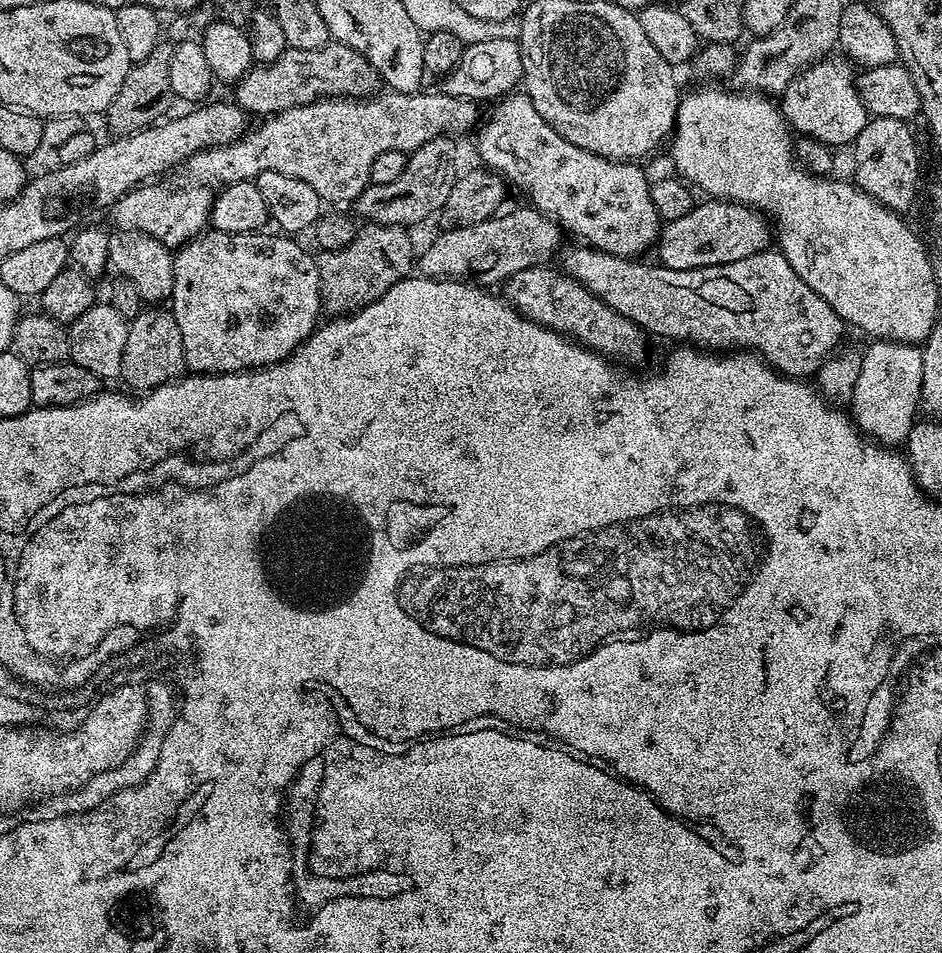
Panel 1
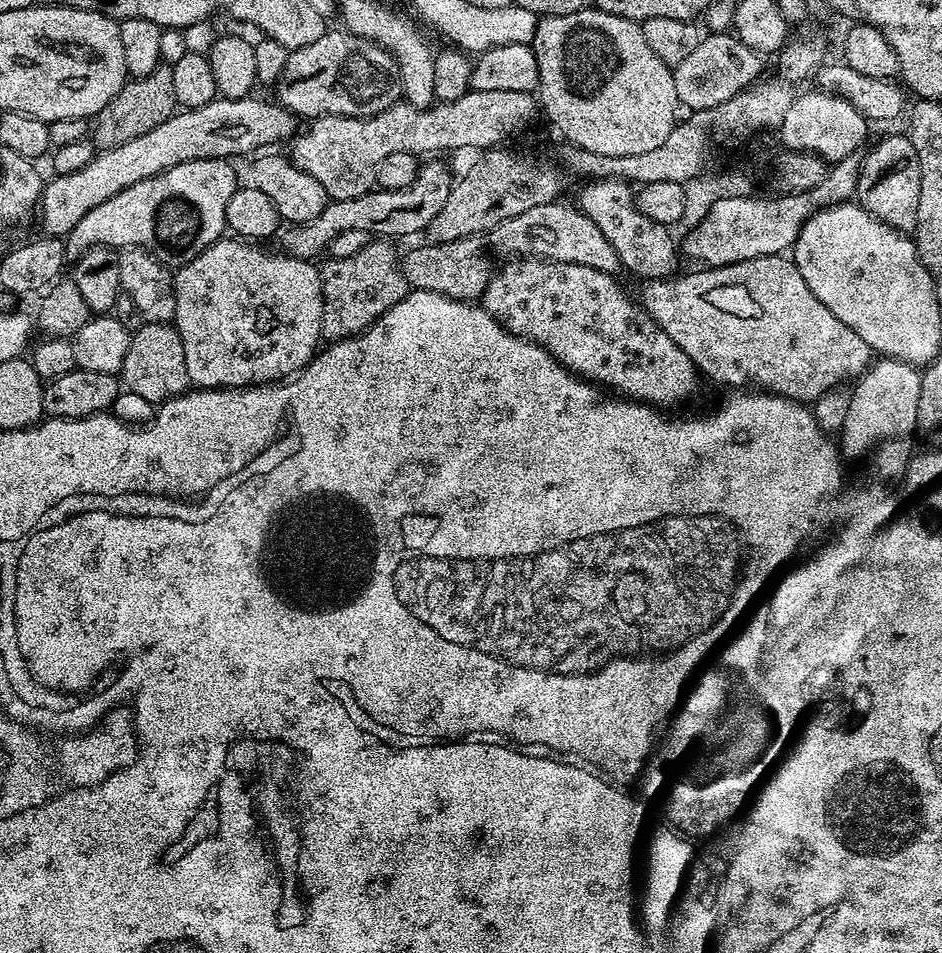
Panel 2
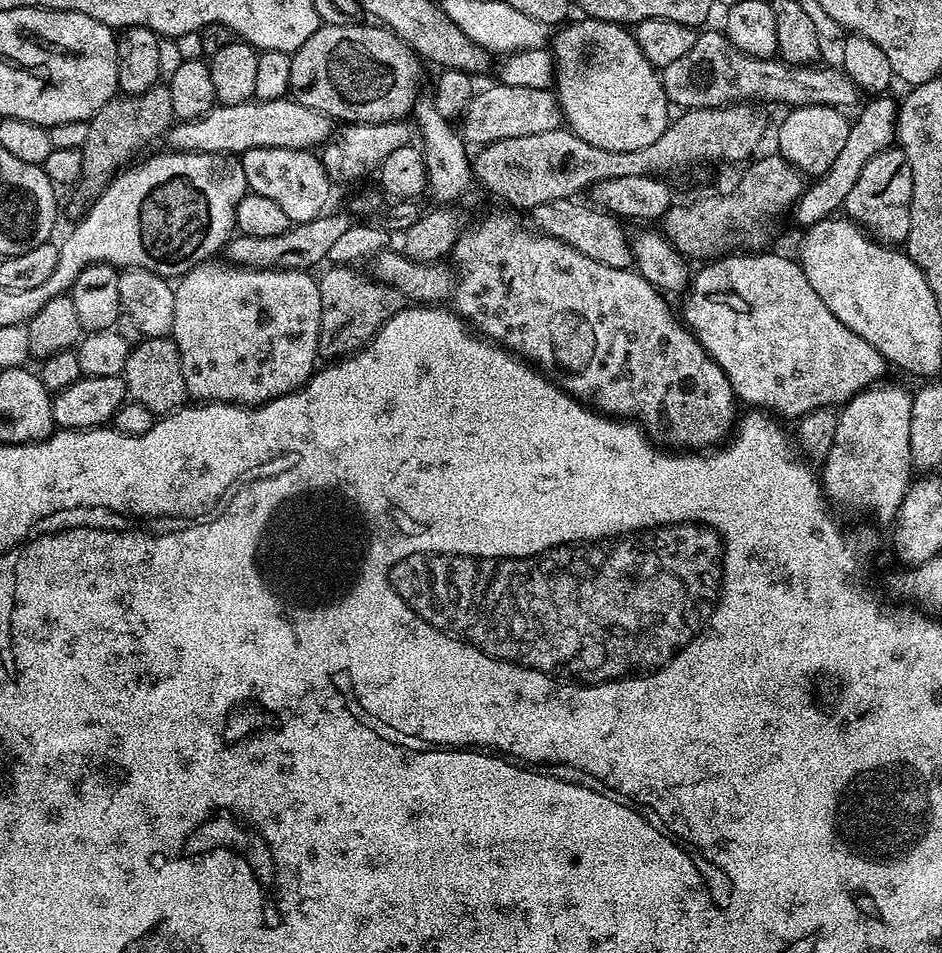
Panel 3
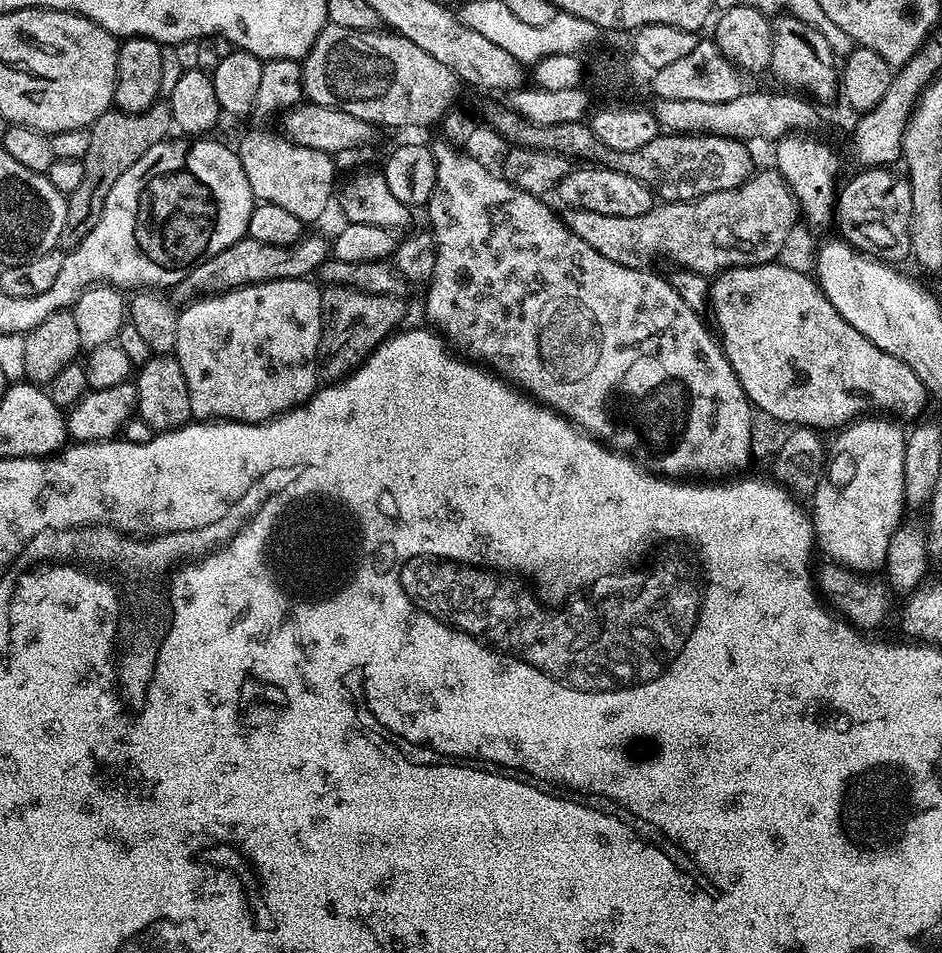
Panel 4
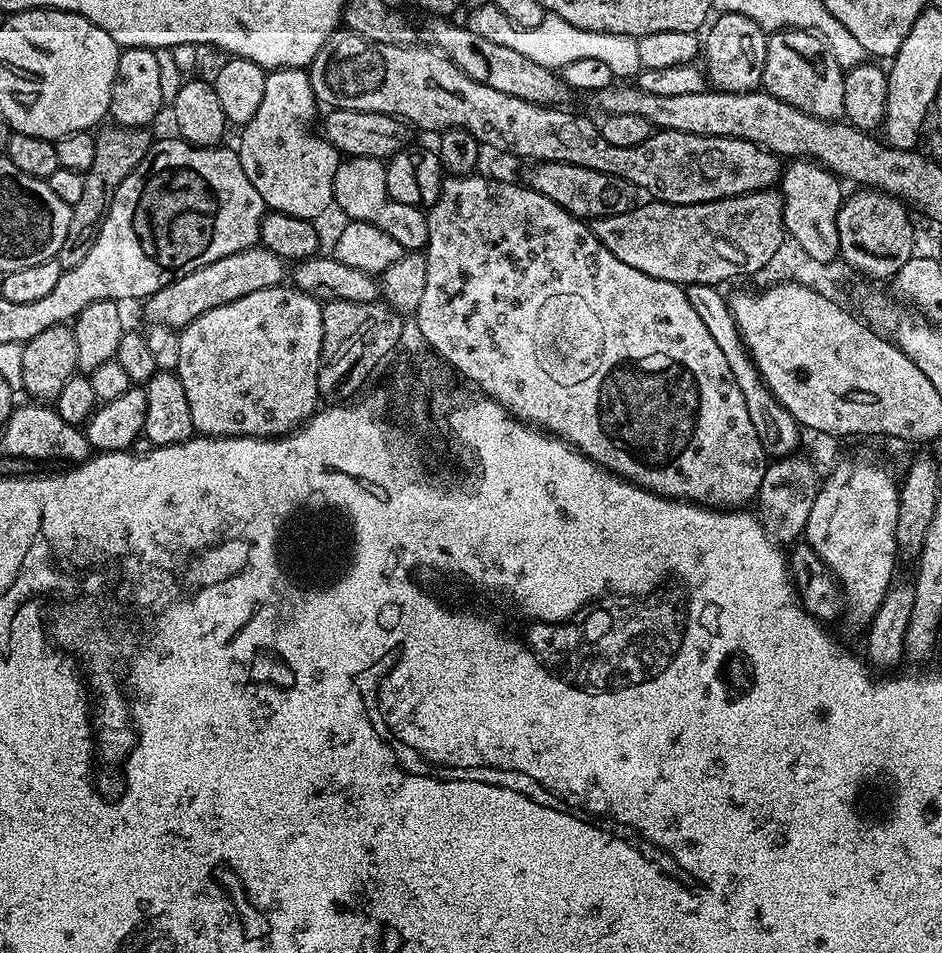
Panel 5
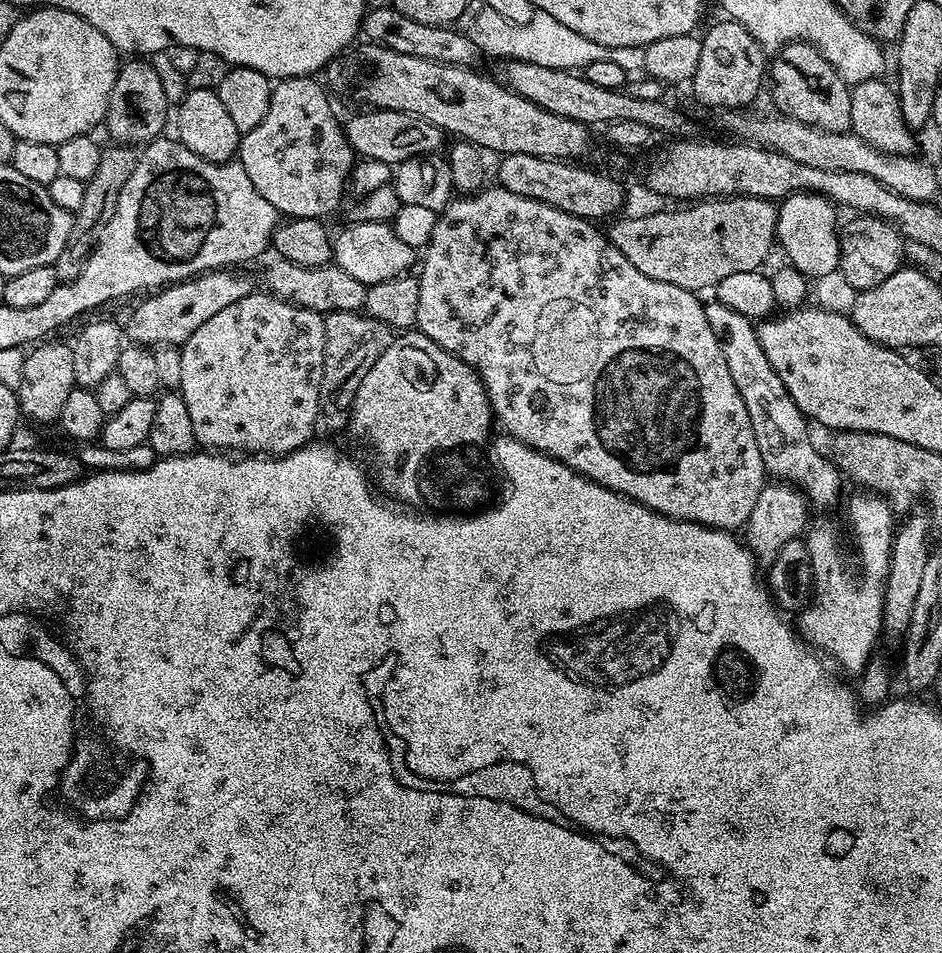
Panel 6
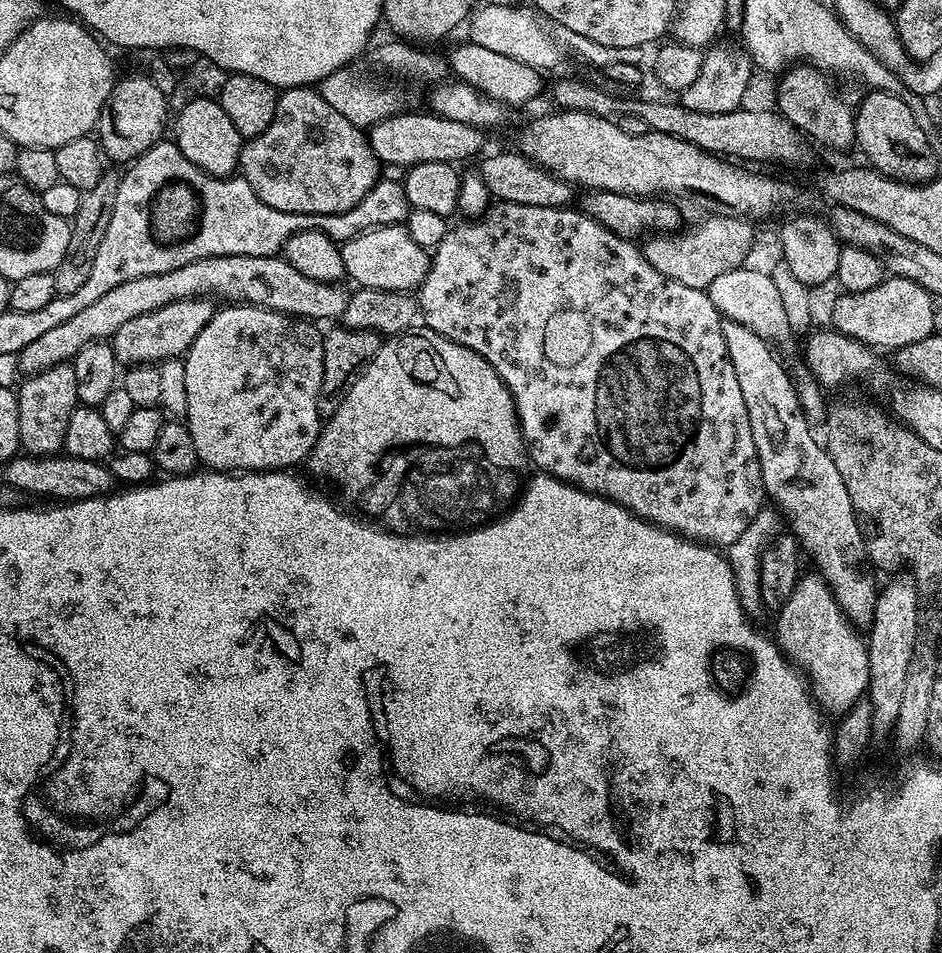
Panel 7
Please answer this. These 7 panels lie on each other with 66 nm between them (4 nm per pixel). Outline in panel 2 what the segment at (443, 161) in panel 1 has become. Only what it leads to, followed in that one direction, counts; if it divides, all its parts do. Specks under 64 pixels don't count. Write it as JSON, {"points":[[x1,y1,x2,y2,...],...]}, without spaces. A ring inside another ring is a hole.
{"points":[[440,158,425,159,414,180,408,186,402,186,400,190,376,188,358,198,329,199,322,214,318,214,318,218,310,218,301,224,285,227,279,233,279,251,303,260,315,261,316,255,323,248,325,251,342,230,362,230,372,238,396,238,392,236,412,236,415,232,423,233,434,220,434,214,442,210,446,198,450,198,453,183,454,176,448,173]]}

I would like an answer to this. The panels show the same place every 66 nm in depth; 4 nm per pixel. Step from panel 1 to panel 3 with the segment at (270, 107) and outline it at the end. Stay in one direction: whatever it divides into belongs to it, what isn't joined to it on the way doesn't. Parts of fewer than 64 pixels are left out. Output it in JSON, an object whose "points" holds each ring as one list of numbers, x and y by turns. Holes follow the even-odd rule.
{"points":[[376,22,360,23,321,24,317,32,310,34,310,38,302,42,297,52,291,53,288,83,291,99,302,102,302,106,310,106,310,110,318,110,332,117,336,122,377,124,404,120,416,104,416,83,420,80,422,61,407,42,395,36,388,28]]}

